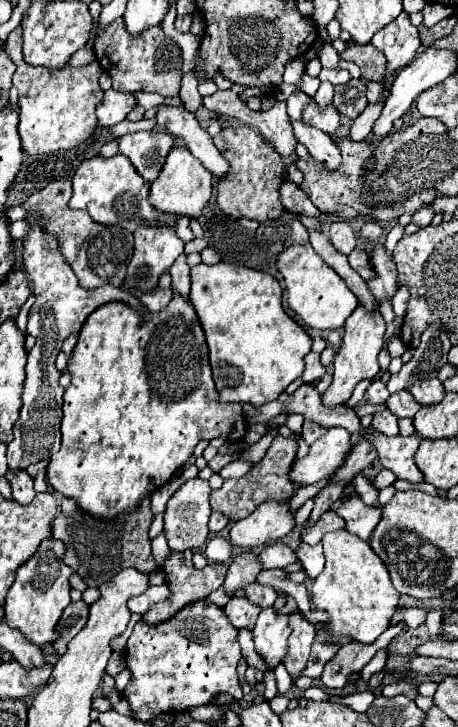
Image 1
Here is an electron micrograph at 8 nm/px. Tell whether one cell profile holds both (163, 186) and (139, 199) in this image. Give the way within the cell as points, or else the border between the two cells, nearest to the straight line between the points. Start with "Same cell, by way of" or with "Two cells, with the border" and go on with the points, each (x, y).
Two cells, with the border (151, 183), (149, 202), (153, 205), (153, 208), (155, 208), (155, 210), (162, 212), (163, 215), (181, 215), (187, 216), (191, 219)

